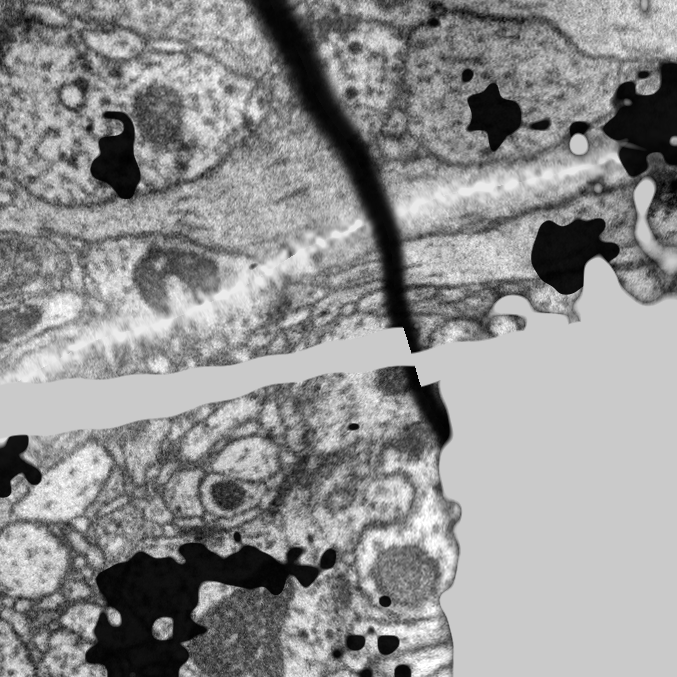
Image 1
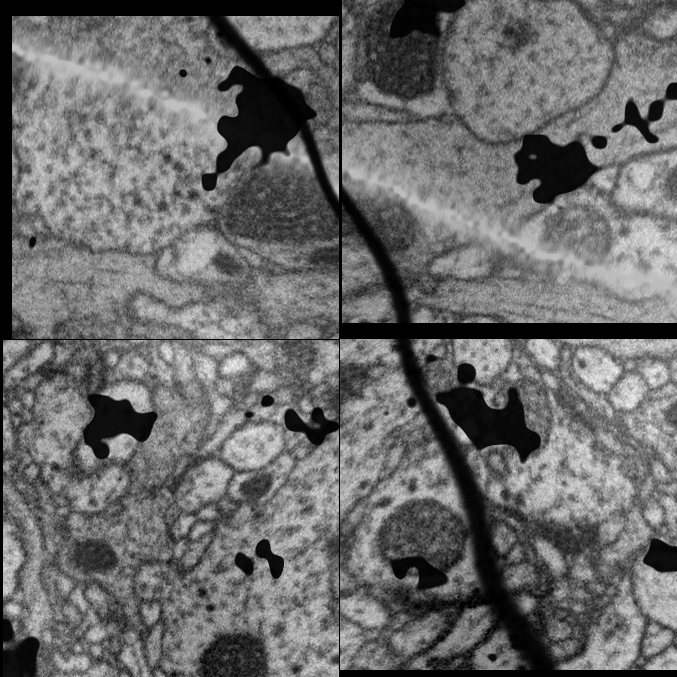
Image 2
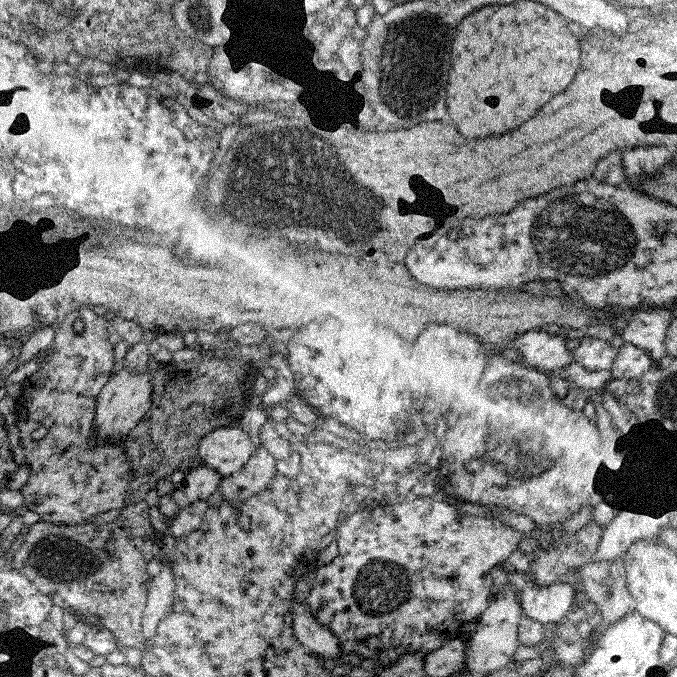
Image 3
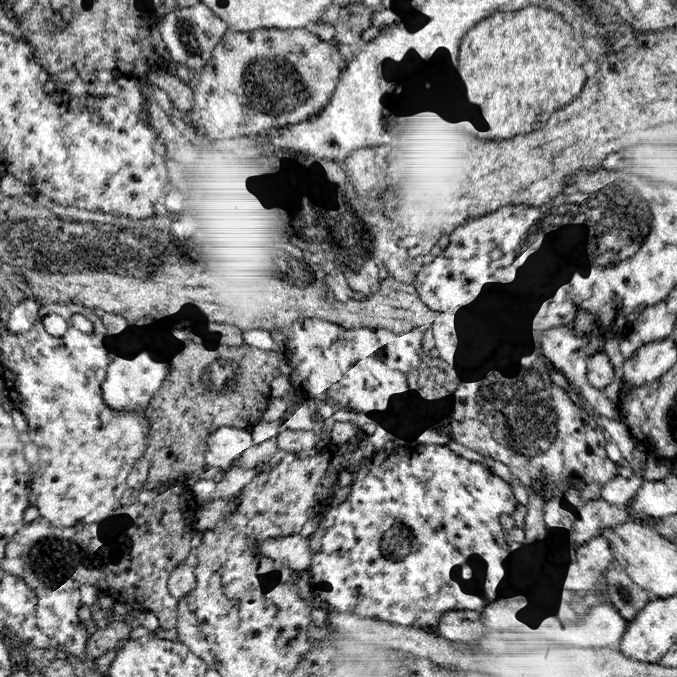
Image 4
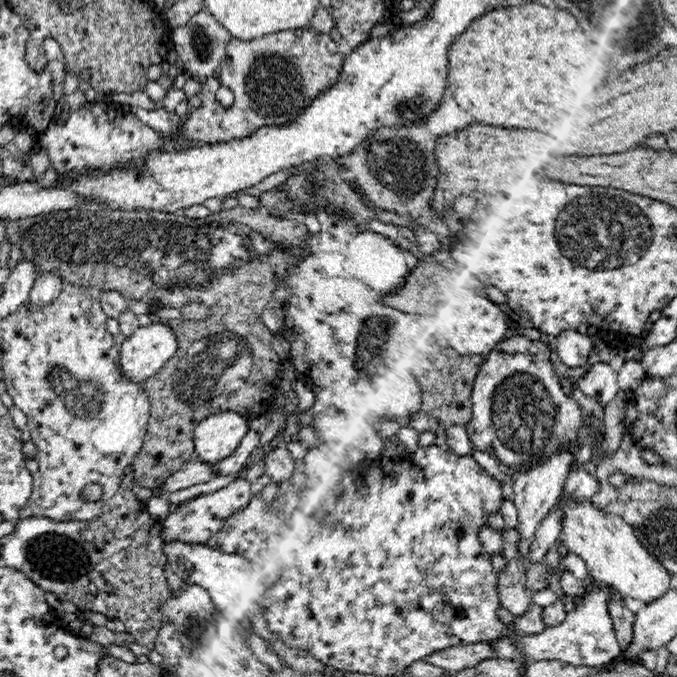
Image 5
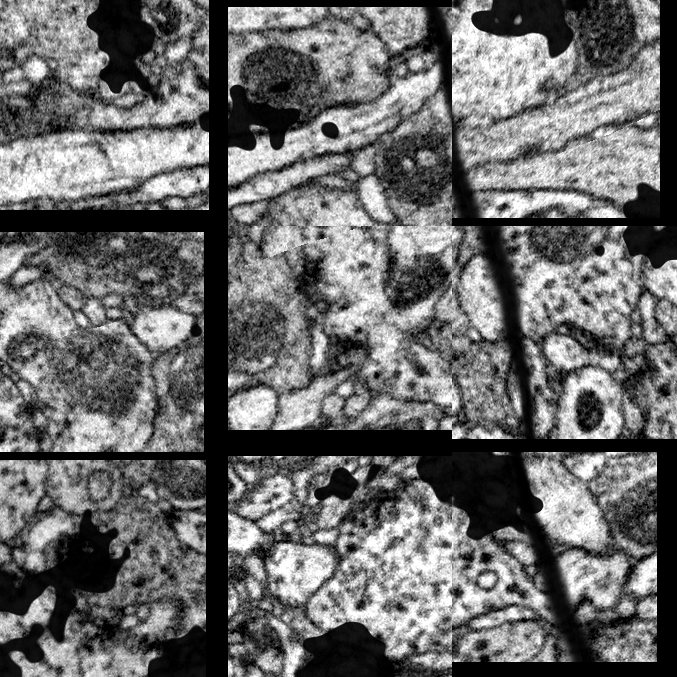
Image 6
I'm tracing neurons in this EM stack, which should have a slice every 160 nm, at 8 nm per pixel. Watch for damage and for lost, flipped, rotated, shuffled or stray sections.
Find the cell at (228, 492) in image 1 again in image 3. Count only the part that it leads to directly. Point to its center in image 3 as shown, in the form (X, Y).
(261, 467)

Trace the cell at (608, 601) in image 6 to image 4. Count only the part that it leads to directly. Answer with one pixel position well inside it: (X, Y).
(601, 629)

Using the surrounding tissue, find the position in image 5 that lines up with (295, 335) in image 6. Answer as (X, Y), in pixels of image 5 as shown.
(266, 357)

